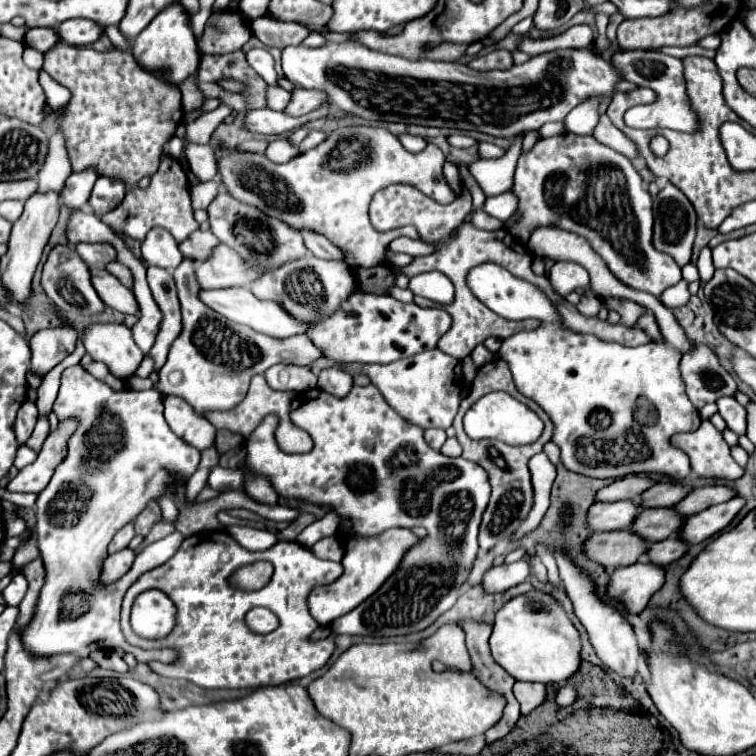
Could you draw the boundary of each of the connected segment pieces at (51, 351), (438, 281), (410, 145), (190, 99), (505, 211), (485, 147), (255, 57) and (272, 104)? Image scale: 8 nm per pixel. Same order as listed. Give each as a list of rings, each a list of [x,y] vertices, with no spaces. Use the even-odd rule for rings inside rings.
[[[48,327],[30,337],[30,373],[44,375],[76,347],[76,329]]]
[[[428,271],[428,273],[420,273],[420,275],[412,277],[408,289],[414,295],[426,297],[426,299],[440,303],[440,305],[450,305],[452,297],[454,297],[452,283],[438,271]]]
[[[402,135],[402,137],[400,137],[400,143],[402,143],[404,149],[410,151],[410,153],[420,153],[420,151],[424,151],[424,147],[426,147],[426,141],[424,141],[422,137],[416,137],[416,135]]]
[[[196,77],[190,79],[190,81],[184,81],[184,85],[180,85],[182,89],[182,105],[184,105],[184,111],[190,111],[190,109],[196,109],[200,107],[202,103],[202,95],[196,87]]]
[[[500,193],[496,197],[486,199],[484,211],[506,223],[510,219],[510,215],[516,211],[516,205],[518,205],[518,199],[512,193]]]
[[[480,143],[480,155],[486,157],[486,159],[496,159],[496,157],[502,157],[506,151],[502,147],[496,147],[492,143]]]
[[[254,48],[245,54],[248,64],[256,69],[258,75],[266,77],[268,83],[276,83],[276,71],[274,71],[274,59],[272,55],[265,49]],[[272,77],[272,79],[268,79]]]
[[[267,86],[267,101],[266,105],[270,109],[276,109],[276,111],[282,111],[290,99],[290,93],[284,91],[282,87]]]

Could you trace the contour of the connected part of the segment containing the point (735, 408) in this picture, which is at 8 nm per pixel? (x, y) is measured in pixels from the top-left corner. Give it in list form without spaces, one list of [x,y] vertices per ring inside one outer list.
[[[720,397],[716,405],[728,429],[732,429],[736,435],[746,435],[746,409],[734,397]]]

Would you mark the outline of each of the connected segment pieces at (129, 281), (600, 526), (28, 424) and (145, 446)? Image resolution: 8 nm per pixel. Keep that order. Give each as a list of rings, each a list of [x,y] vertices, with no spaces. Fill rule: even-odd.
[[[112,261],[112,263],[108,263],[106,265],[106,269],[120,281],[120,283],[124,283],[124,285],[128,285],[128,289],[132,289],[134,287],[134,277],[132,277],[132,271],[126,267],[126,265],[122,265],[122,263],[118,263],[118,261]]]
[[[614,501],[614,503],[594,503],[586,513],[590,531],[614,531],[628,529],[638,515],[636,501]]]
[[[26,401],[20,411],[18,411],[18,417],[16,417],[16,423],[14,423],[14,433],[16,433],[16,439],[22,443],[28,441],[34,425],[36,425],[36,419],[38,419],[38,409],[34,403]]]
[[[80,365],[64,369],[54,411],[58,417],[80,417],[80,427],[68,441],[66,459],[56,467],[50,483],[36,501],[36,537],[46,567],[46,581],[40,591],[36,615],[22,631],[24,647],[34,655],[76,653],[80,657],[88,657],[92,647],[94,651],[120,647],[132,653],[136,661],[168,663],[174,657],[170,649],[144,651],[126,643],[118,621],[126,589],[142,573],[166,563],[178,551],[182,535],[174,531],[154,545],[144,547],[130,571],[112,585],[104,585],[100,573],[114,533],[134,521],[150,501],[158,501],[164,495],[174,497],[182,485],[180,481],[186,481],[198,469],[200,451],[172,433],[162,413],[162,395],[156,389],[114,391]],[[62,611],[68,613],[68,619],[62,617]]]

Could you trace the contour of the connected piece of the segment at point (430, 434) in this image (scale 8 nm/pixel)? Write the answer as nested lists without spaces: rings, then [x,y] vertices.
[[[428,429],[428,431],[424,431],[424,441],[432,447],[432,449],[440,449],[442,447],[442,443],[446,441],[446,433],[442,431],[442,429]]]

